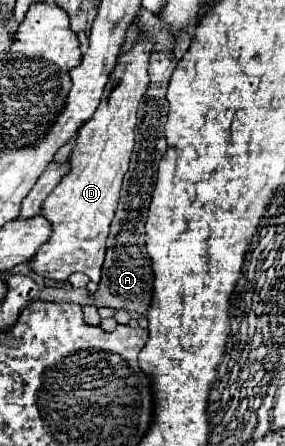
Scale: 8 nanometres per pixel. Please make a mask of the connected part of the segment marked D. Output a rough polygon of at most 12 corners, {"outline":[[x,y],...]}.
{"outline":[[144,37],[118,57],[72,171],[48,195],[32,271],[100,283],[148,87]]}

